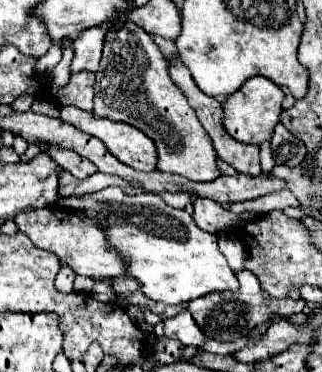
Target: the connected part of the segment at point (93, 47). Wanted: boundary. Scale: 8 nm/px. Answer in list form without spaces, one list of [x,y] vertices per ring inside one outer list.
[[[110,24],[106,26],[94,26],[94,30],[84,30],[74,40],[74,60],[70,66],[70,74],[78,74],[82,70],[98,72],[100,56],[102,56],[102,42],[104,34]]]

